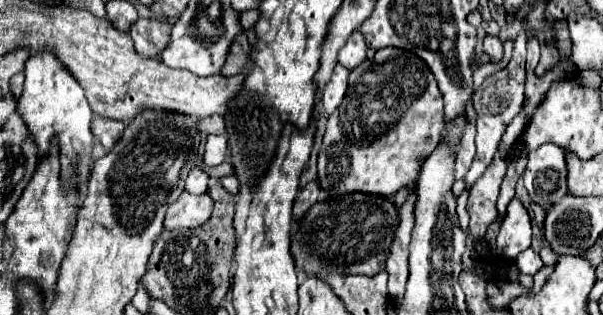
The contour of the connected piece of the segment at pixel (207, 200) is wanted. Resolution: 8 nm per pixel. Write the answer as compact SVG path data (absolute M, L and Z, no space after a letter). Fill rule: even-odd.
M183 191L175 205L167 209L165 215L165 229L175 231L175 229L195 229L203 225L213 211L213 199L209 193L193 195Z

